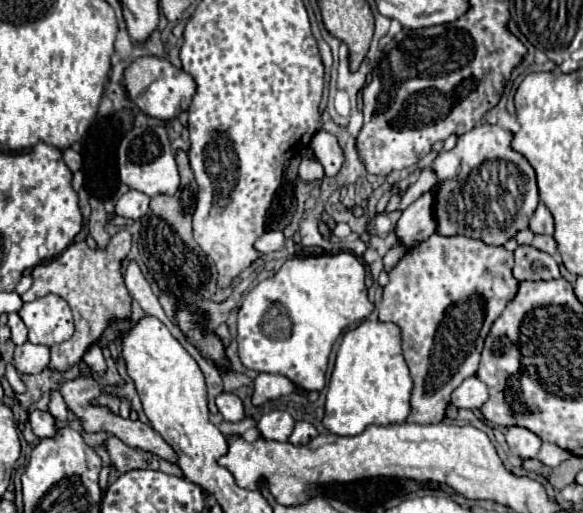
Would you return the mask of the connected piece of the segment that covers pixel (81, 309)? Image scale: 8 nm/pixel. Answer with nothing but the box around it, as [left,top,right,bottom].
[22,229,132,371]

